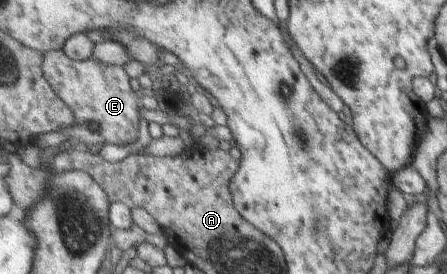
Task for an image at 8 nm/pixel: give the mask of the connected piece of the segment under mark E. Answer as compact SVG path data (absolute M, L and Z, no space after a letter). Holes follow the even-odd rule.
M63 49L52 50L44 53L42 69L44 70L47 80L53 85L60 97L70 106L73 111L75 122L67 128L63 128L63 134L67 135L66 145L91 145L101 147L109 145L131 145L139 136L139 120L141 120L141 100L140 91L133 90L131 78L125 72L123 66L110 65L101 62L93 57L90 59L77 60L72 59ZM97 124L97 130L91 126Z

